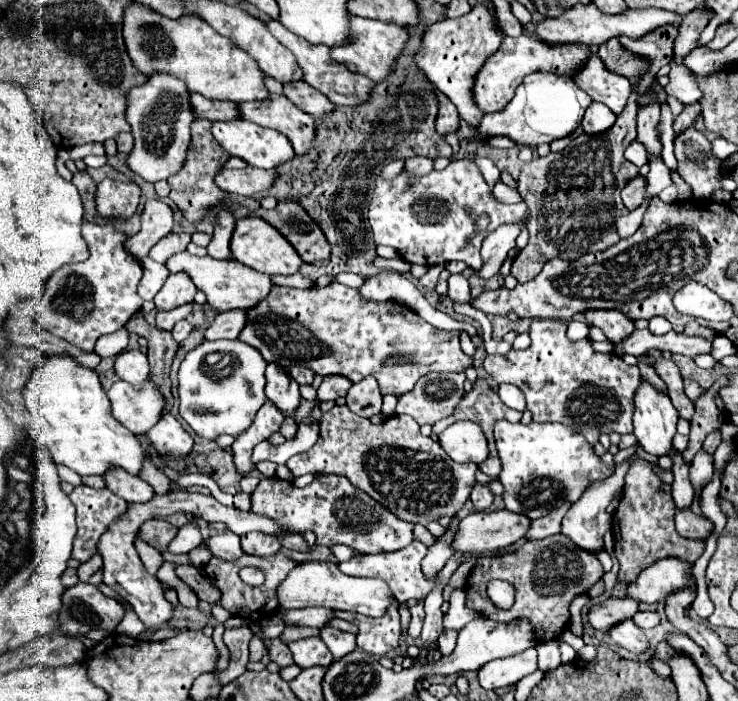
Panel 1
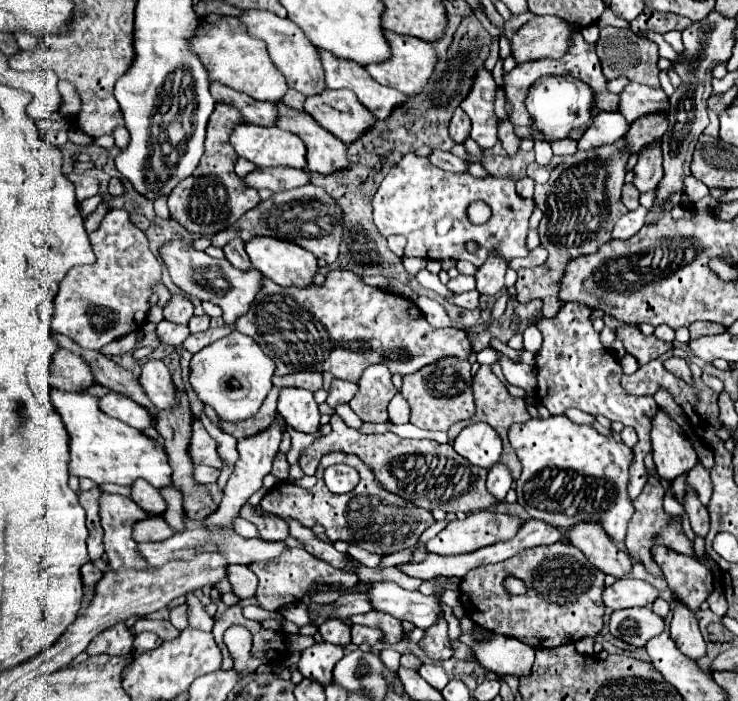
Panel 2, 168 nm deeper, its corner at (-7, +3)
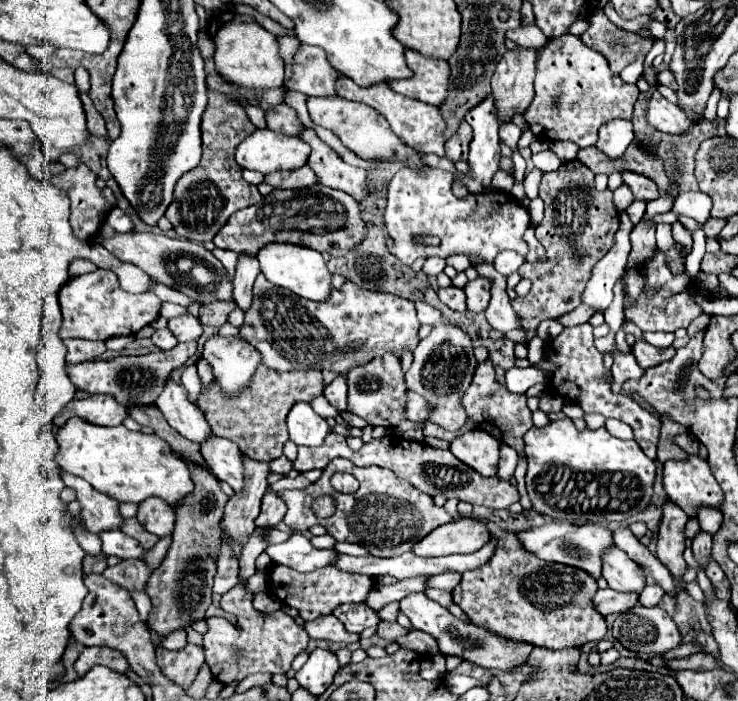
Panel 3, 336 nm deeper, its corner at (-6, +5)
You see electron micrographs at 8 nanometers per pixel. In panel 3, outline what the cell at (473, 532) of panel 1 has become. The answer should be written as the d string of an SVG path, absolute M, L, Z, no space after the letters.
M462 518L452 520L450 524L442 524L442 528L436 528L430 532L430 536L424 536L416 546L416 556L448 556L448 554L470 554L482 548L490 540L488 526L482 520L474 518Z

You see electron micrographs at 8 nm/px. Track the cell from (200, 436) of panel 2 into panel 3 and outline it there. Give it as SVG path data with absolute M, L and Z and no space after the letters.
M210 434L210 440L200 444L200 452L218 480L228 482L236 492L242 488L242 456L232 440Z

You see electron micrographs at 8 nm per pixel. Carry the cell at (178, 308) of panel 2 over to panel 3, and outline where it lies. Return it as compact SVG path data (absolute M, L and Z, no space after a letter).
M182 314L176 318L168 320L168 328L174 332L174 336L180 342L190 342L190 340L198 340L202 336L202 324L196 316L192 314Z

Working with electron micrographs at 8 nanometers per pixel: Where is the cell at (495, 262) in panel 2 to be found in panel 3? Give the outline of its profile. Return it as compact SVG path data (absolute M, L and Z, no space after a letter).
M478 276L476 280L466 284L464 292L468 296L468 308L472 312L486 310L488 302L490 302L490 288L492 288L492 280L486 276Z

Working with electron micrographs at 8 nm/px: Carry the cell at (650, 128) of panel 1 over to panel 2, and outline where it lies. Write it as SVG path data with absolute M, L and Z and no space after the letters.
M651 144L639 154L639 160L633 168L633 184L643 194L649 190L655 190L657 184L663 178L663 166L661 166L661 150L659 144Z

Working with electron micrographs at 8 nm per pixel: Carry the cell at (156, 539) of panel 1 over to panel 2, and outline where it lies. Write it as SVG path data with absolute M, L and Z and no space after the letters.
M143 518L133 526L133 540L135 542L163 542L167 538L171 538L175 534L175 530L171 526L167 526L167 522L163 518Z

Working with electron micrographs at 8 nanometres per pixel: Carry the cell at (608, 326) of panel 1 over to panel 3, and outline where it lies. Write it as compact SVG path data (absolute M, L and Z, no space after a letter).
M636 340L634 346L632 346L632 354L636 356L636 362L642 366L642 368L650 368L650 366L658 366L666 360L670 360L674 356L674 348L656 348L644 340Z

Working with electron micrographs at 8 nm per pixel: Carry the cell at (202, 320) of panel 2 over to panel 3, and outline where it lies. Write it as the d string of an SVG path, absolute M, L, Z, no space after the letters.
M220 300L210 302L210 304L202 304L200 316L198 316L200 318L200 324L202 326L216 326L216 328L220 328L226 322L228 312L234 306L236 306L234 302L220 302Z

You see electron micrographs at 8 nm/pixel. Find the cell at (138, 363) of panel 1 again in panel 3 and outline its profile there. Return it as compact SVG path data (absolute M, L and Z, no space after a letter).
M172 378L166 380L166 386L158 396L156 406L162 410L168 424L184 438L192 442L202 442L210 434L210 426L204 414L186 398L184 388L176 384Z

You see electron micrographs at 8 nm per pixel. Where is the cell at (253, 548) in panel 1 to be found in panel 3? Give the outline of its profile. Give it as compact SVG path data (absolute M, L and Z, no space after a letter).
M266 492L266 496L262 498L260 514L256 518L256 526L276 528L280 526L284 514L286 514L286 504L280 500L280 496L276 492Z

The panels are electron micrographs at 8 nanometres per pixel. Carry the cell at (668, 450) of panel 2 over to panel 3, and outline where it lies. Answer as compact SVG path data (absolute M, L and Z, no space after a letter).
M688 454L686 460L666 460L662 464L662 482L670 500L688 516L696 516L698 506L720 506L722 490L714 480L706 460Z

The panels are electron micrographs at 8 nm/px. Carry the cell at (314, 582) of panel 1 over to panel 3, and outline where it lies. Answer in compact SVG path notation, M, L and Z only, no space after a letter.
M424 592L404 596L400 600L400 612L410 618L410 622L414 624L416 630L434 634L442 654L462 656L464 660L468 660L468 662L472 662L476 666L482 666L482 668L498 668L498 670L506 670L506 672L516 670L518 666L526 664L526 658L528 658L530 650L532 650L532 646L526 644L526 642L506 640L506 638L496 636L496 634L492 634L492 632L488 632L488 630L484 630L480 626L464 624L456 616L452 616L446 608L442 608L438 602L430 600Z

